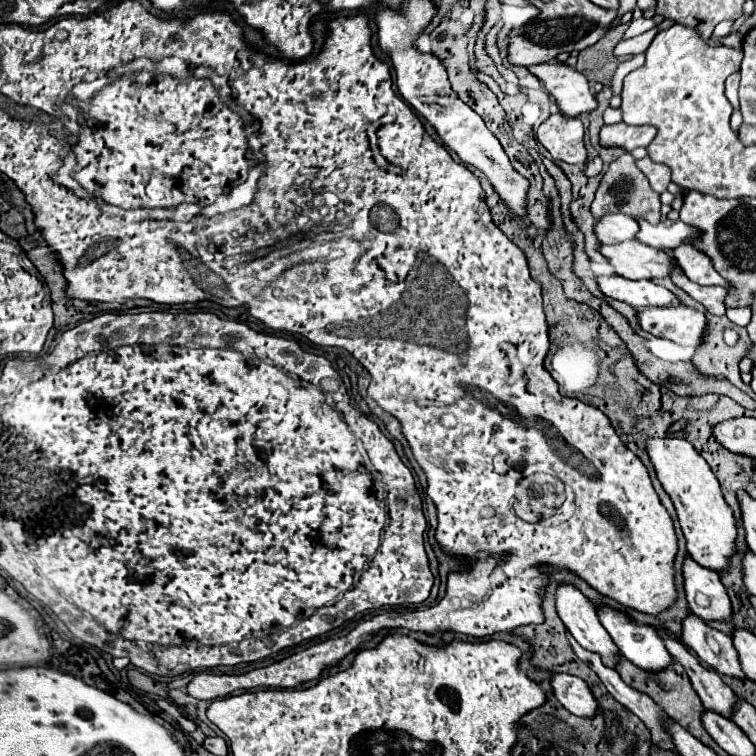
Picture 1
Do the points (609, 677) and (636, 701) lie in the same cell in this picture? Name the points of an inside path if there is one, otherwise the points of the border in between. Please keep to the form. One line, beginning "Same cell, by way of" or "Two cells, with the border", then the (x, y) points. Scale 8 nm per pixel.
Same cell, by way of (622, 690)

